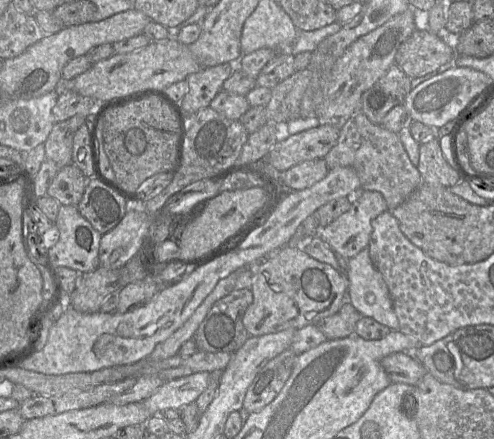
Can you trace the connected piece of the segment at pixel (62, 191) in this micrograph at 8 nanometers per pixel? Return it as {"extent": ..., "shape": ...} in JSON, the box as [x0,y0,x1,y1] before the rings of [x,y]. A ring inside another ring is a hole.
{"extent":[47,163,88,206],"shape":[[[70,163],[58,171],[47,190],[47,195],[56,199],[60,205],[77,206],[83,197],[87,181],[88,178],[81,170]]]}

